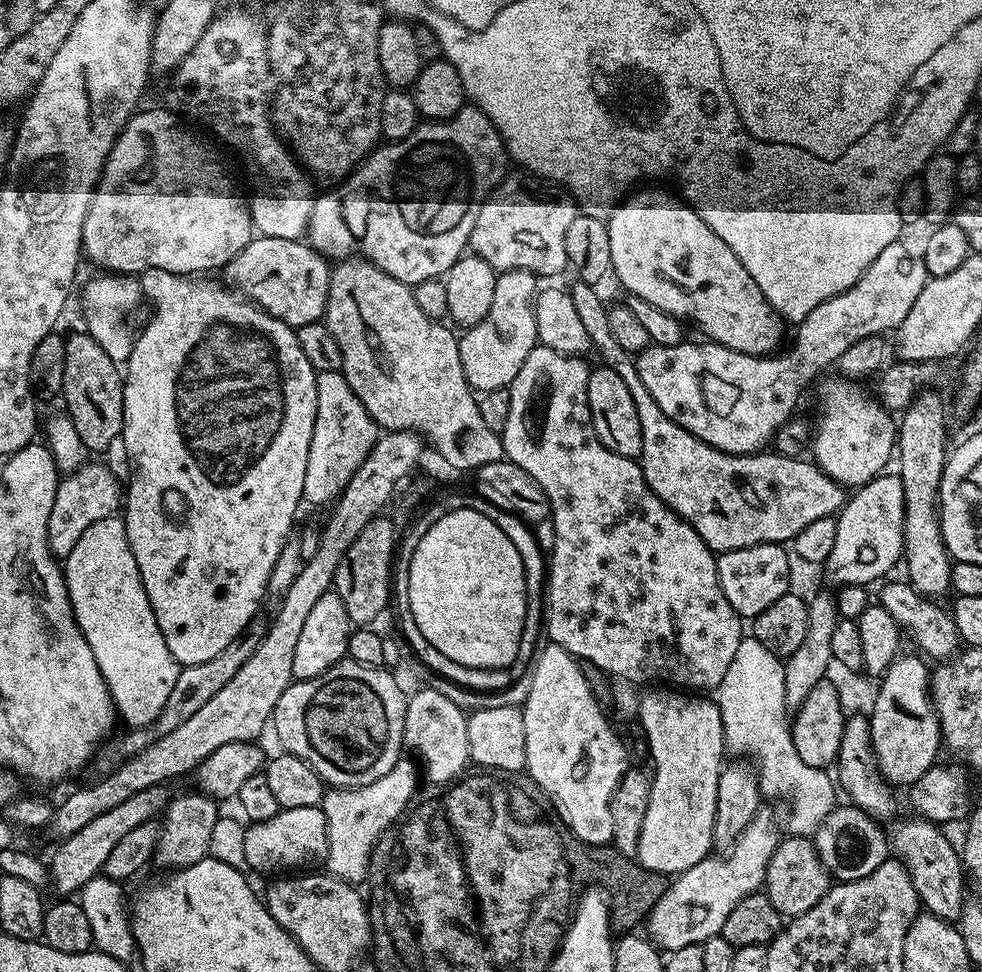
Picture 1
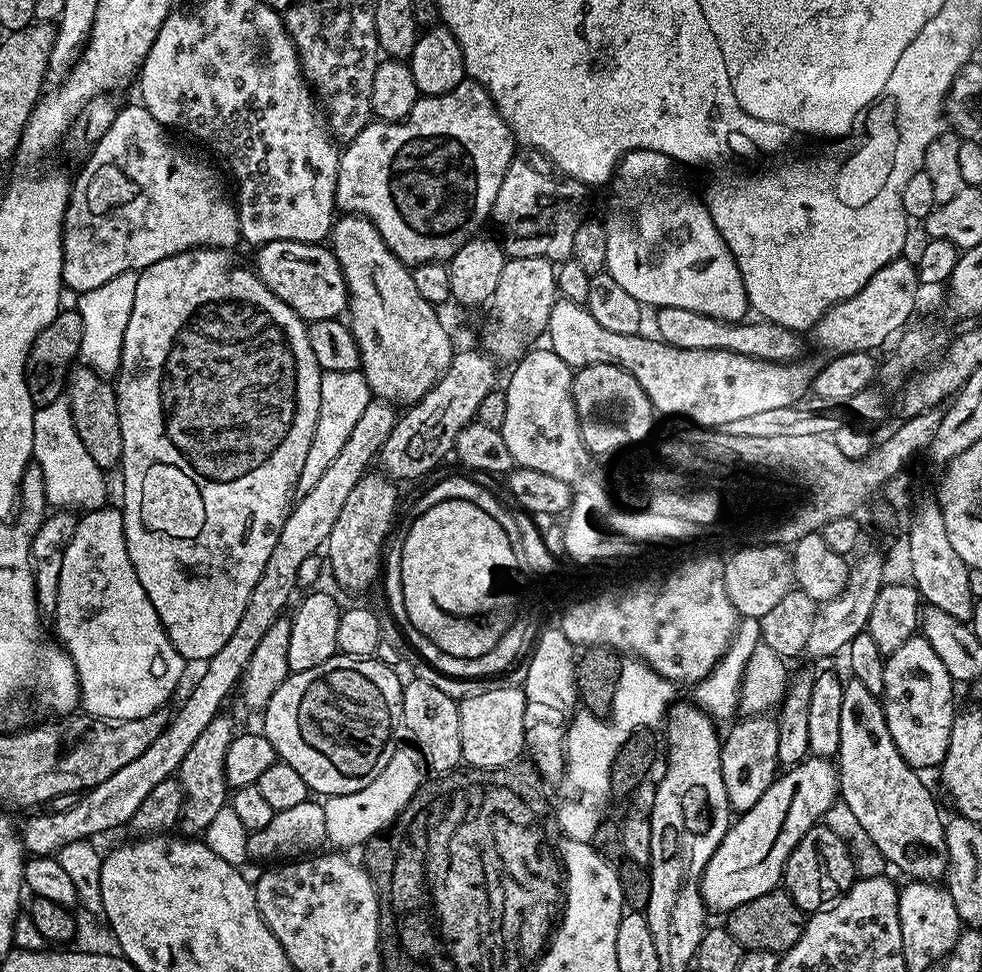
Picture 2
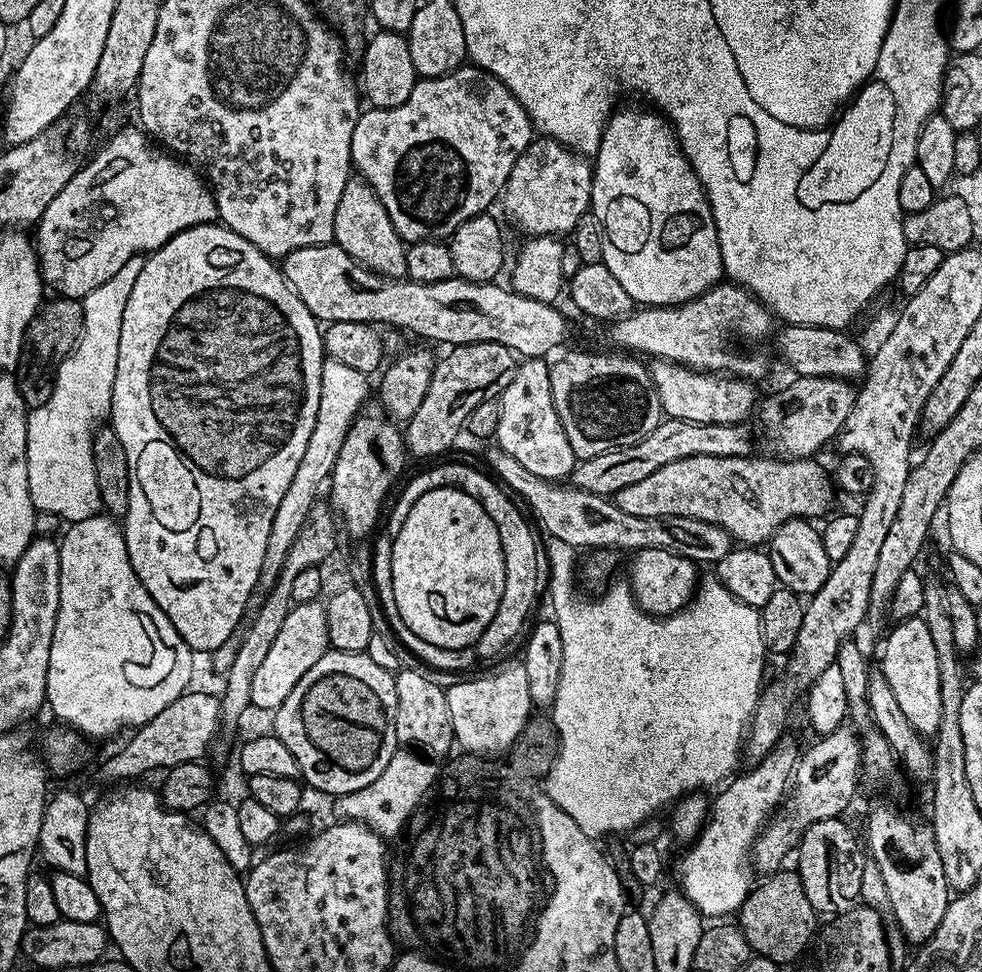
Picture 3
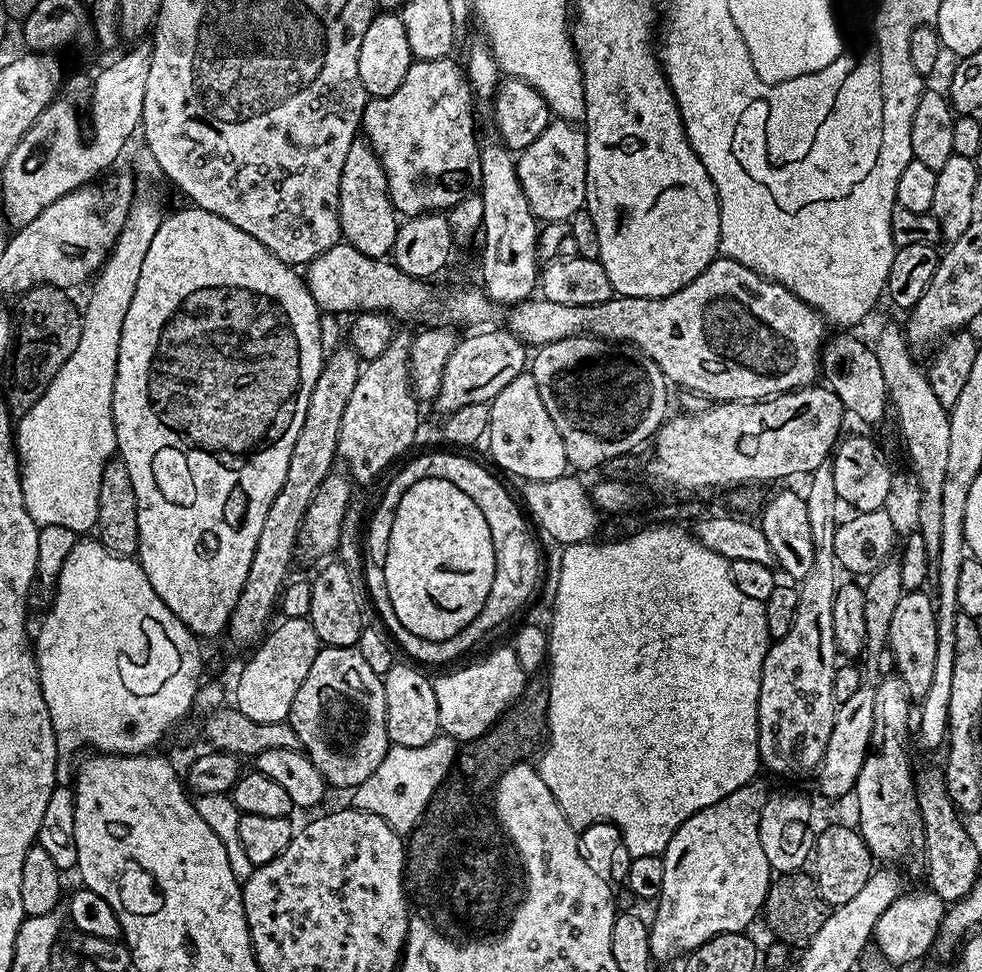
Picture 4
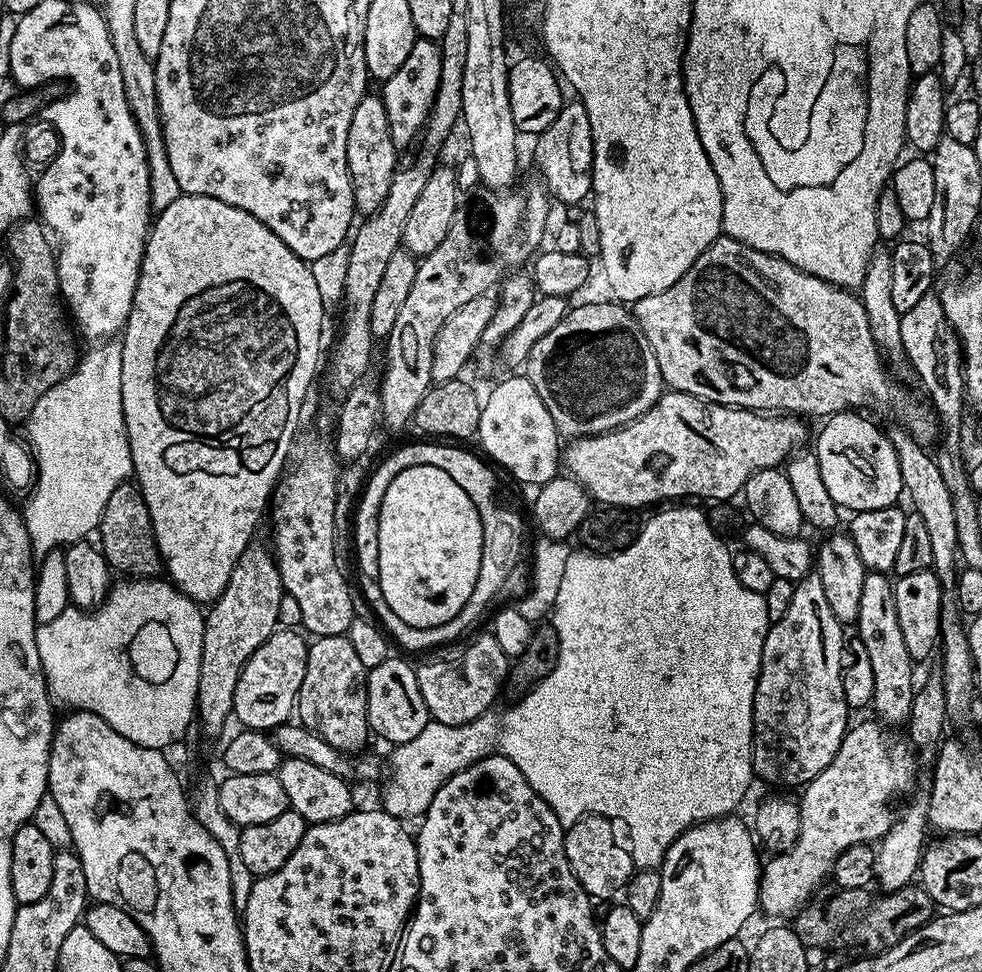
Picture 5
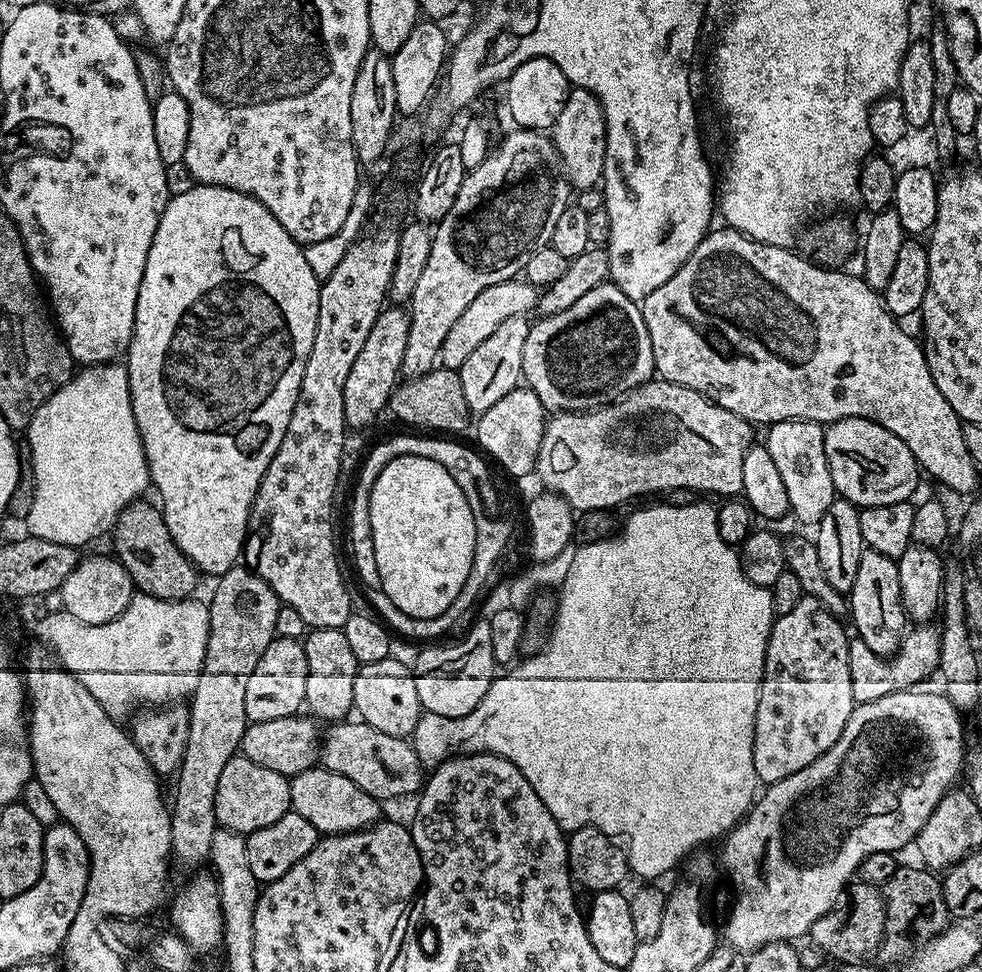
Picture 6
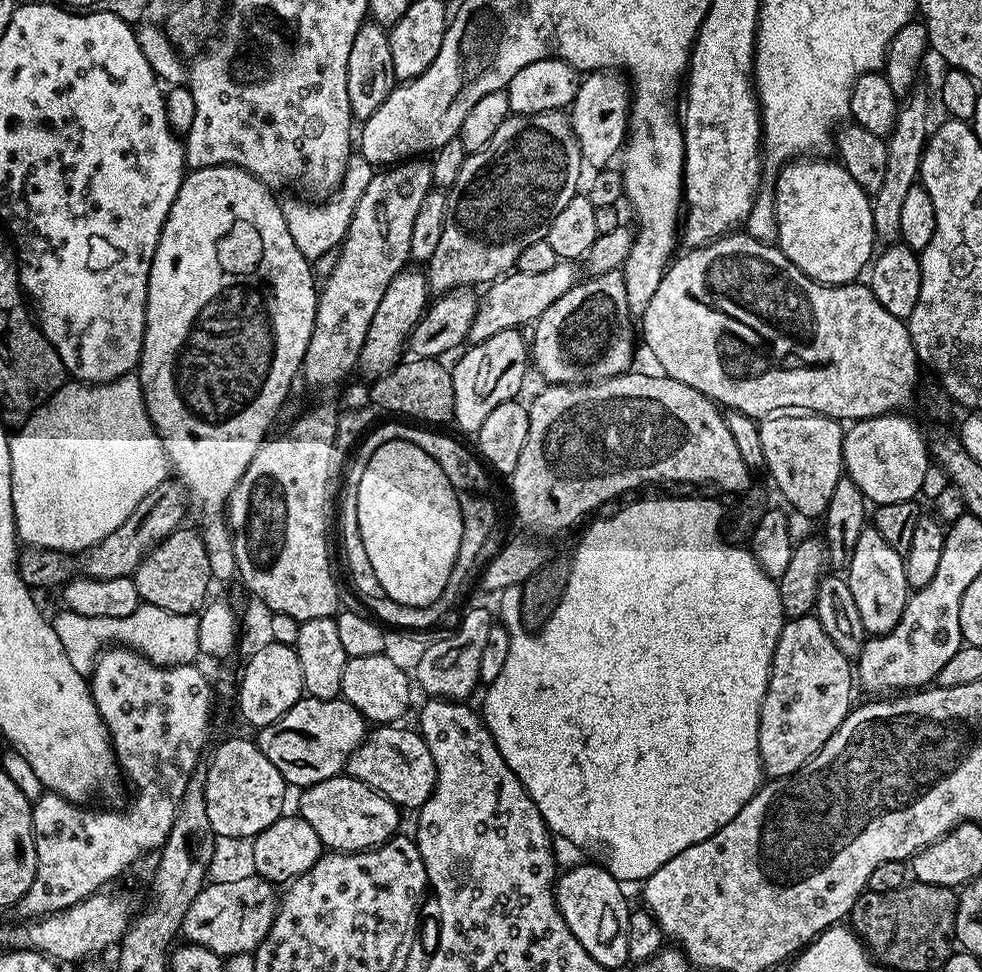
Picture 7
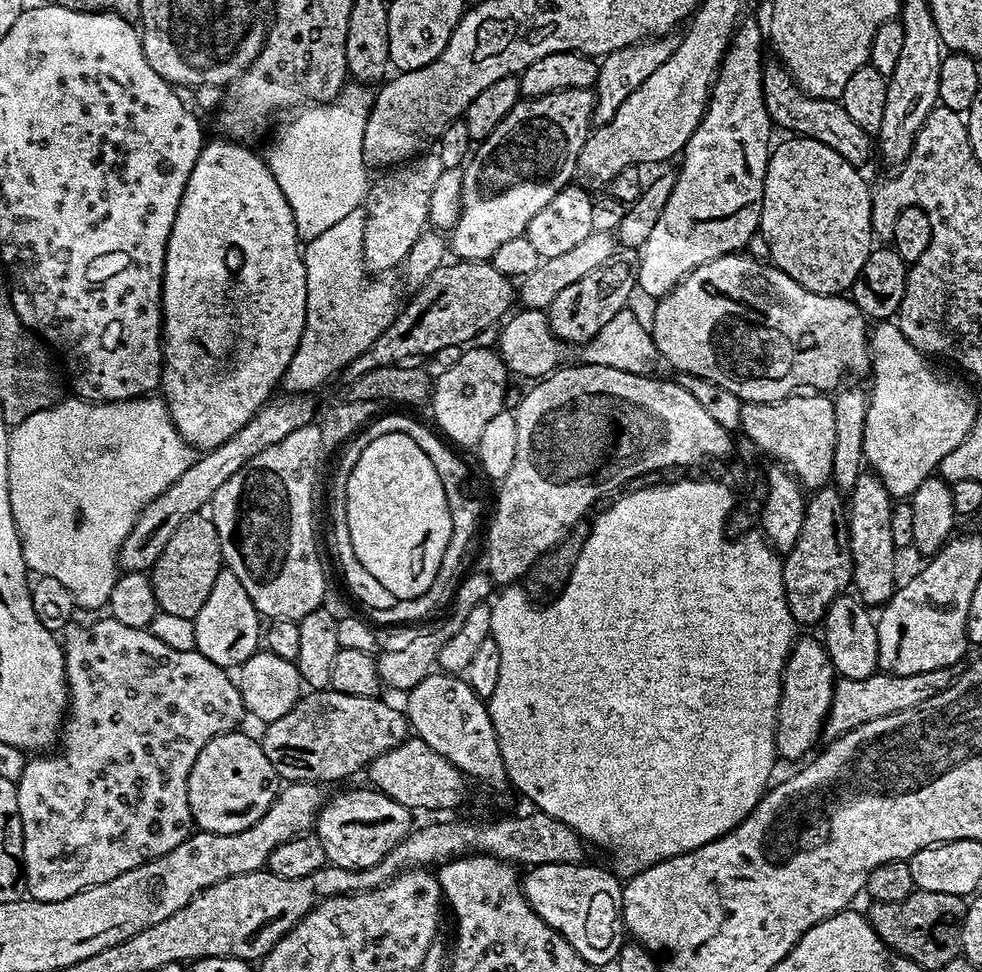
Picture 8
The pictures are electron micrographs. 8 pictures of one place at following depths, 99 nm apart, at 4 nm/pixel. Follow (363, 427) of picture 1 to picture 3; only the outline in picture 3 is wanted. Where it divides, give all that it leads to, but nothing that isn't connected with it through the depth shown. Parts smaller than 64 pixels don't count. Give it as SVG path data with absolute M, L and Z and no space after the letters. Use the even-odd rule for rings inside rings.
M325 359L322 368L322 390L319 392L318 418L311 431L311 439L307 443L306 452L298 464L297 473L289 490L283 494L278 510L275 511L274 523L267 538L265 557L262 558L262 570L259 571L255 590L246 602L245 617L254 617L262 608L263 597L268 596L270 590L277 584L281 576L282 566L285 565L286 554L297 538L304 525L307 524L308 515L315 507L318 486L329 479L333 465L336 464L345 434L348 433L353 421L361 411L360 406L368 396L369 377L341 361Z

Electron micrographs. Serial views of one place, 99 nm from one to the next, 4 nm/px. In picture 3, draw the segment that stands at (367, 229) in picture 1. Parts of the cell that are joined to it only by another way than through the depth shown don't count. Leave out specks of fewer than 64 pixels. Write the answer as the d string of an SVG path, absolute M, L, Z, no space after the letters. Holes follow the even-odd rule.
M461 66L442 77L417 79L409 100L400 106L394 106L393 109L369 107L361 111L359 118L356 119L352 135L352 167L376 191L376 196L382 202L382 206L386 206L386 214L390 214L390 222L394 230L398 230L398 234L405 242L408 244L417 244L420 240L444 242L452 237L468 219L487 213L495 200L497 203L498 197L503 193L505 182L510 178L510 170L514 170L514 162L524 153L526 146L532 143L533 139L532 120L513 92L497 76L490 75L484 69L475 66Z

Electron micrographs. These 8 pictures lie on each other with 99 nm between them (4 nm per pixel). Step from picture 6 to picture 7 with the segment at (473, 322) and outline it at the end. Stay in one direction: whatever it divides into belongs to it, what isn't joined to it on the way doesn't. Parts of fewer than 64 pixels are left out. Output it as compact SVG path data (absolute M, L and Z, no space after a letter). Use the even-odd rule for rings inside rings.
M558 262L550 266L546 274L522 274L512 270L491 281L486 288L488 293L477 303L473 324L469 328L466 339L467 343L481 344L486 342L486 338L494 338L494 334L502 330L511 328L520 330L525 327L523 324L531 325L539 320L540 315L547 308L554 306L554 302L558 302L558 298L566 294L566 290L570 290L577 284L576 267L577 265L572 262Z

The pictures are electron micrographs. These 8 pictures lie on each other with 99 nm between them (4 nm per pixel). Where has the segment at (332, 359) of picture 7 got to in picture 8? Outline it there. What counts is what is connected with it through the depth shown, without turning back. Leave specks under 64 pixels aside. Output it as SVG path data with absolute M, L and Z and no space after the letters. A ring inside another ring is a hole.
M420 154L399 165L392 166L383 174L375 177L366 197L364 216L364 262L367 271L382 274L387 268L399 269L407 252L416 242L428 221L431 191L445 170L439 154Z

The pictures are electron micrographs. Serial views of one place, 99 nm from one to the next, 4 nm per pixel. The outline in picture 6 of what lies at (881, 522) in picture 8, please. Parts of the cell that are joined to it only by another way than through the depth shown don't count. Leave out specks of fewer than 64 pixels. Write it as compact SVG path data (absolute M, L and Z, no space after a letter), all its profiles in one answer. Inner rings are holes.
M865 550L862 562L858 562L858 578L854 578L850 593L851 620L856 627L855 635L866 642L874 654L891 658L900 649L906 631L906 617L896 561L886 558L884 554Z

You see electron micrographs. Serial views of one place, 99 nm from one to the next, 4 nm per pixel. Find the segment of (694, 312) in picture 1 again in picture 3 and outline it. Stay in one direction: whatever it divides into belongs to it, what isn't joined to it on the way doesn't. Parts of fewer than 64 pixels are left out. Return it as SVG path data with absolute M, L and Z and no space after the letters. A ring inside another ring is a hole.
M624 108L613 111L608 118L608 124L604 127L604 133L600 139L600 145L594 157L592 170L592 203L591 211L604 221L604 259L603 263L618 278L619 284L630 294L630 298L640 306L667 306L669 304L685 304L688 300L697 300L702 293L721 283L724 276L724 263L720 253L718 234L712 217L712 207L708 201L708 195L704 192L702 182L698 174L694 174L692 164L684 157L680 148L680 142L676 138L676 132L671 123L659 111L643 112L640 108Z

